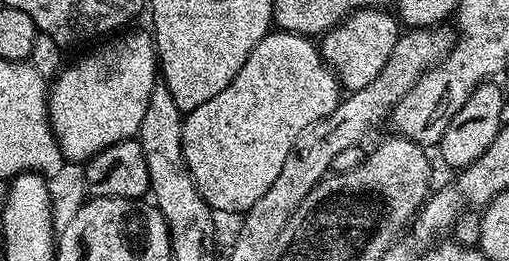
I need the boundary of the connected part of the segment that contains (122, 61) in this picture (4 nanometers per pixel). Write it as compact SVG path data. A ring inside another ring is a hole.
M151 32L127 33L105 40L100 43L105 45L78 58L73 65L65 64L51 78L46 93L48 126L65 162L86 163L106 147L133 140L139 134L150 91L158 83L158 58Z

